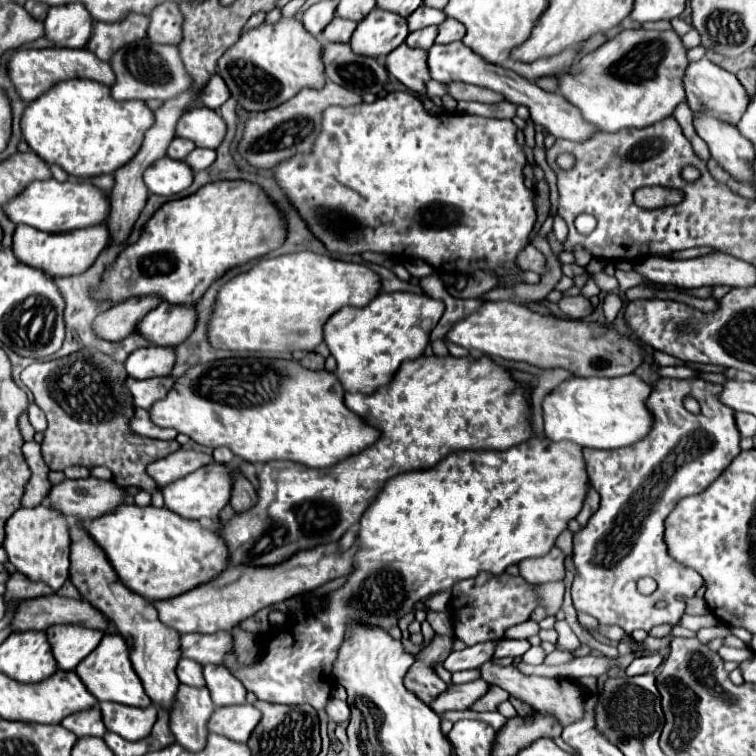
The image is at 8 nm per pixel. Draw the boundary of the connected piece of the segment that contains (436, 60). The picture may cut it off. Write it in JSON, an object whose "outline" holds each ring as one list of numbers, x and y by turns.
{"outline":[[461,41,457,43,449,43,449,45,433,45,429,49,429,59,427,59,431,77,435,81,463,81,463,83,473,83,479,87,487,87,493,91,499,91,501,95,505,95,507,101,515,103,515,105,527,105,531,111,531,119,545,127,553,137,561,137,561,139,569,139,569,141,581,141,581,139,591,139,591,135,599,133,599,127,591,127,591,123,585,123,585,119,579,115,579,109,571,103,567,103,567,99,563,99,563,95,559,93,547,93,543,89,539,89,533,81,523,79,519,75,515,75,509,69,503,69,499,65,487,63,485,59,481,59,479,55,475,55,469,47,465,47]]}

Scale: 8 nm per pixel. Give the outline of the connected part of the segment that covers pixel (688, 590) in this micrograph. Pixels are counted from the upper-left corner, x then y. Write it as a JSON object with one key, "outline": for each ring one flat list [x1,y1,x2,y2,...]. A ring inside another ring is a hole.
{"outline":[[661,379,657,385,653,385,653,393,647,401,655,417,655,425,645,439,615,451,583,449,591,485,601,495,601,507,589,519,589,523,573,535,573,563,579,575,573,581,571,595,575,609,595,617,599,625,619,625,627,635,631,635,635,629,651,631,661,623,677,625,685,611,687,599,701,589,703,577,667,555,667,545,663,543,663,521,669,511,675,509,679,499,705,491,741,453,741,435,735,425,735,411,725,403,719,403,719,387,721,385,707,383,703,379],[685,397,697,399,701,413,689,413,683,407],[641,577,653,577,657,581,657,589,647,597,639,595,637,591,637,581],[657,601,667,601,667,607,657,609]]}

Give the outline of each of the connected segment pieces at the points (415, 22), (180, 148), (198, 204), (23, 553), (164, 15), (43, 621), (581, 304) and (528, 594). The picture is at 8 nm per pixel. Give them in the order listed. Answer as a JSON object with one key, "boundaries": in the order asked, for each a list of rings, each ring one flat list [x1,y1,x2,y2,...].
{"boundaries":[[[421,5,417,11,413,11,407,21,409,21,409,31,417,31,417,29,425,29,429,25,439,25,447,19,447,15,439,9,431,9,427,5]],[[175,137,175,139,171,141,169,149,167,149,167,155,169,155,171,159,181,159,181,161,183,161,193,149,195,149,195,143,191,143,191,141,187,141,187,139,181,139,181,137]],[[243,179,215,181,189,197,169,201,157,209,139,241,127,245,115,265,105,271,101,287,93,291,93,297,119,303,129,297,159,295,169,303,161,303,151,311,137,325,137,331,155,345,177,347,197,325,197,309,187,305,195,305,209,285,229,269,279,249,285,237,287,221,259,185]],[[47,503,33,509,21,507,5,525,5,551,9,561,31,581,43,581,51,589,59,589,69,577,69,525,59,511,51,511]],[[163,3,159,5,151,15,149,25,149,39,153,43,165,43,165,45,177,45,183,37,183,13,179,11,177,3]],[[47,595,37,599,21,601,15,609,15,617,11,623,13,631,45,631,55,623,71,623,83,625,89,629,107,631,107,617,95,609,91,603,81,599,69,599,59,595]],[[563,297,559,301,559,309,563,311,563,315,571,317,571,319,585,319,593,313,593,305,589,299,585,297]],[[483,571,477,577,461,579,459,583,455,583,455,587,451,589,449,615,451,619,455,619,455,637,465,641,467,645,475,645,501,639,509,627,527,621,535,607,539,607,539,595,535,595,535,585,527,583,523,577,513,577,509,573,487,575,487,571]]]}

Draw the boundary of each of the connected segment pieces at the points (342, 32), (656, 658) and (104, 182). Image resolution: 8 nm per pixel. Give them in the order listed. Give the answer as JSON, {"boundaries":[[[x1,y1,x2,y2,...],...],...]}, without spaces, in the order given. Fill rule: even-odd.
{"boundaries":[[[335,17,335,19,323,29,321,41,323,41,323,43,349,43,355,27,357,27,355,21]],[[641,655,641,657,635,657,633,659,633,663,625,669,625,673,629,677,643,675,643,673,653,673,661,661,663,661,661,655]],[[99,175,99,177,93,177,93,179,87,179,89,183,93,183,95,187,99,187,101,191,105,191,105,193,109,193,111,189,113,189,113,185,115,185,115,179,113,179,113,175]]]}

